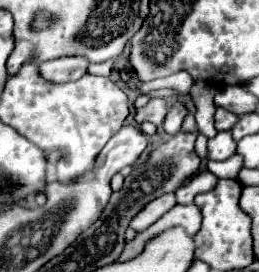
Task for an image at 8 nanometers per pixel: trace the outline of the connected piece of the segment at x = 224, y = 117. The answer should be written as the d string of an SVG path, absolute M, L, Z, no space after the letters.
M217 107L217 113L215 113L215 129L217 131L229 131L235 125L237 119L239 117L235 113L231 113L231 111L223 109L223 107Z

